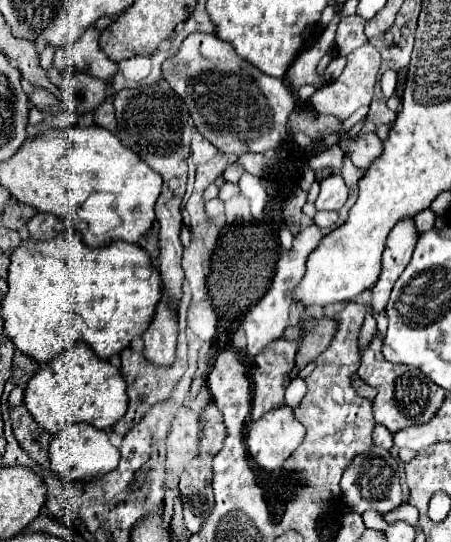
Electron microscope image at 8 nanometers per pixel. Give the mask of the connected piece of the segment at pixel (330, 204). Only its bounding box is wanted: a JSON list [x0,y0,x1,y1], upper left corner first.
[316,175,348,211]

